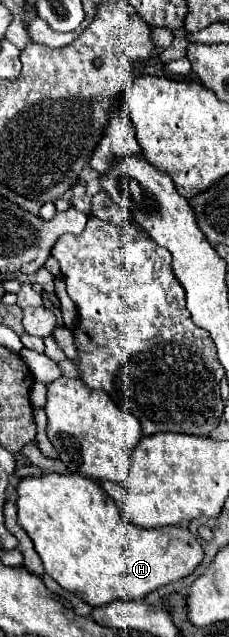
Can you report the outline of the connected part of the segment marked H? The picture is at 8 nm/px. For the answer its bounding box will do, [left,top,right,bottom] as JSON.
[16,474,204,608]

